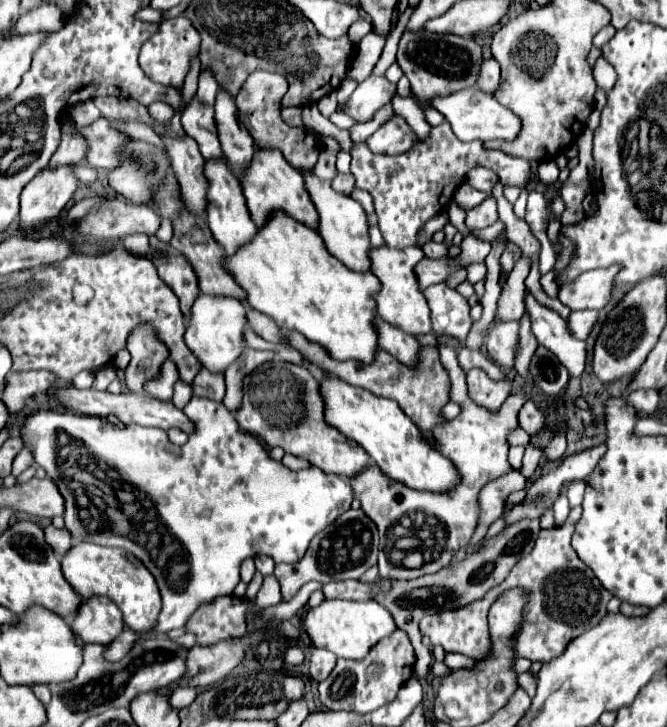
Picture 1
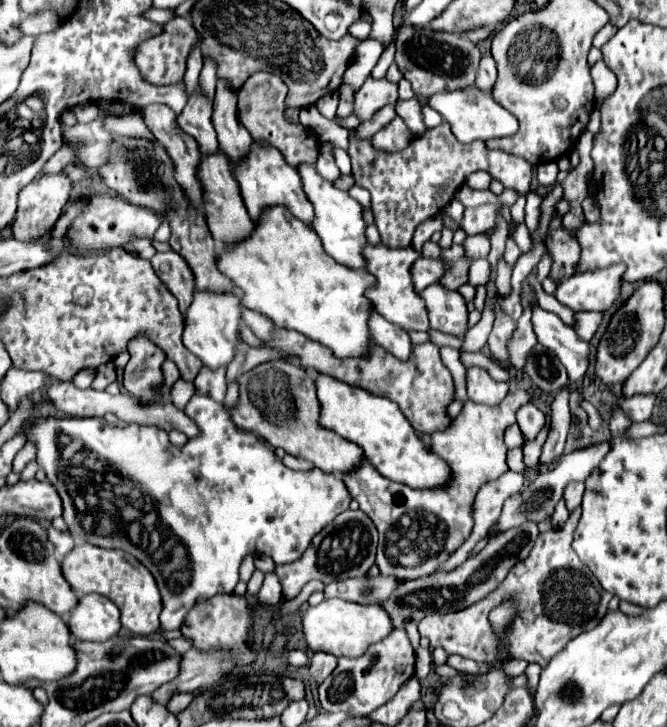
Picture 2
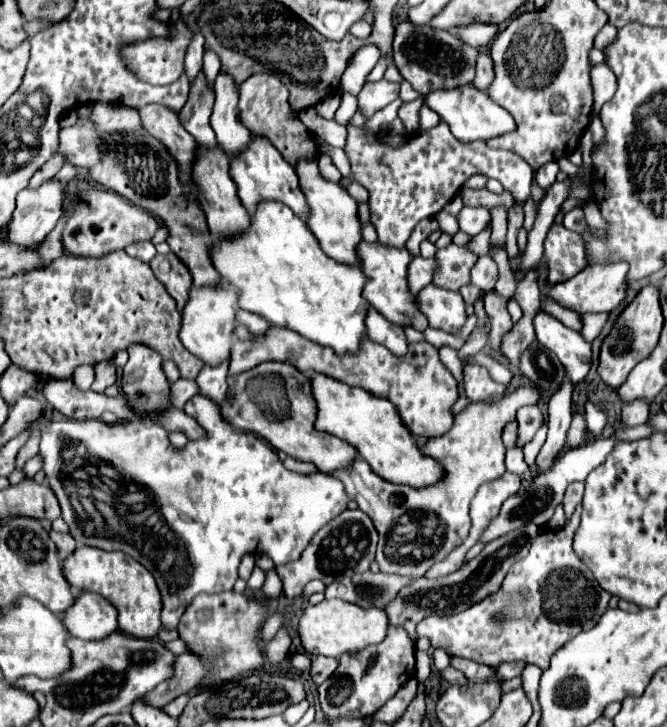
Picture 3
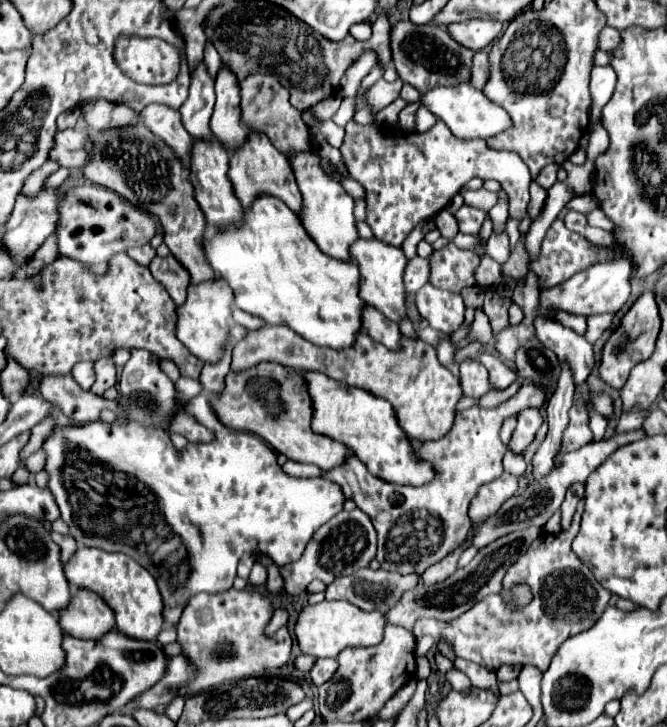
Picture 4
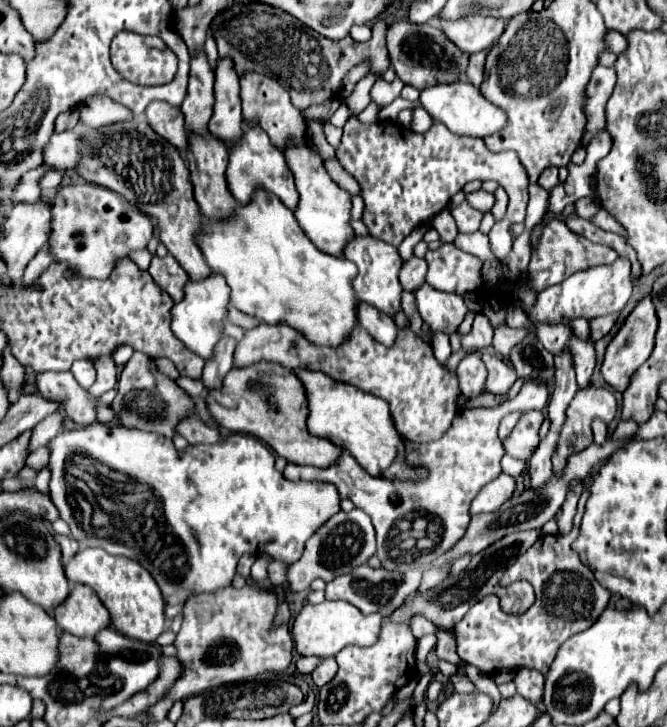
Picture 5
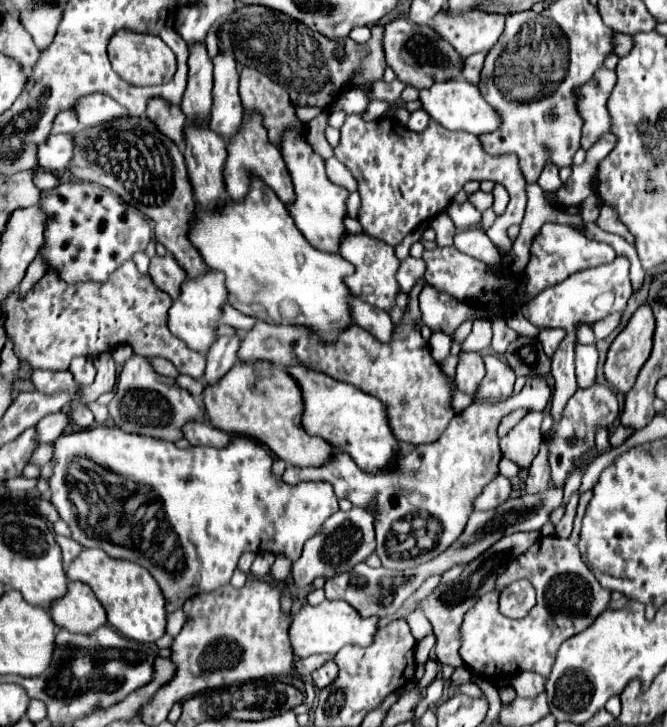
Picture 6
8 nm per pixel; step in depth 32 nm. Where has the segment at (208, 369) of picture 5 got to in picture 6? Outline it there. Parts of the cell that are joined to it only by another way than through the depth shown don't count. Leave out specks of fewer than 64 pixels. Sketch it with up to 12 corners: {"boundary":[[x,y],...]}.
{"boundary":[[220,336],[206,358],[206,384],[236,364],[238,336]]}

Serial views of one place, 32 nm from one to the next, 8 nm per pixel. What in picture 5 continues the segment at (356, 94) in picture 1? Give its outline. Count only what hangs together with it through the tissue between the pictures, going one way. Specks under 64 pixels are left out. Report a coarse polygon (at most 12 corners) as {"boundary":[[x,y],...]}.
{"boundary":[[378,78],[370,90],[372,102],[388,106],[400,96],[402,80]]}

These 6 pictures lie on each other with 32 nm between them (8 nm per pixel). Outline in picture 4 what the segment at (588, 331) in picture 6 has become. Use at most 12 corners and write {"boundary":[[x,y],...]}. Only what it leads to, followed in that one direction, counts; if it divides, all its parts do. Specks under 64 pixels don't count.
{"boundary":[[564,311],[555,318],[564,326],[584,335],[586,318]]}

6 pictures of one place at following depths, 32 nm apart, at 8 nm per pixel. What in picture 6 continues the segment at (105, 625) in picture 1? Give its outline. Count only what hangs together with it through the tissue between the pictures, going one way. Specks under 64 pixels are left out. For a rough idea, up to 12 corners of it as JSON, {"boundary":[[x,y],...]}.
{"boundary":[[82,582],[50,606],[60,628],[92,634],[108,622]]}

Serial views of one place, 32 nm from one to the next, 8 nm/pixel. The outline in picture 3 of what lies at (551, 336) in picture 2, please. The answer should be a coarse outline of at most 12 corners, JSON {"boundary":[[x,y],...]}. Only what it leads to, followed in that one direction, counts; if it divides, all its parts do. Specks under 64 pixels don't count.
{"boundary":[[542,310],[534,330],[554,350],[568,378],[582,382],[590,370],[590,344]]}

